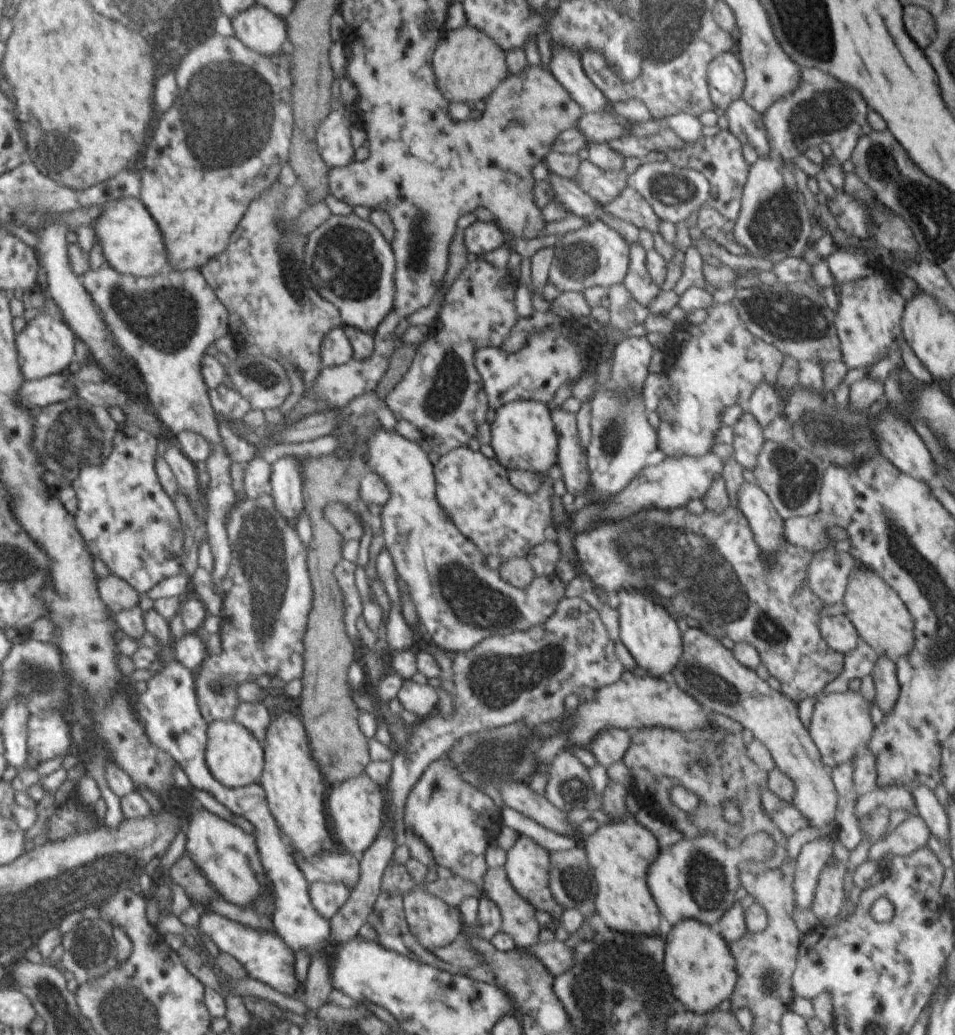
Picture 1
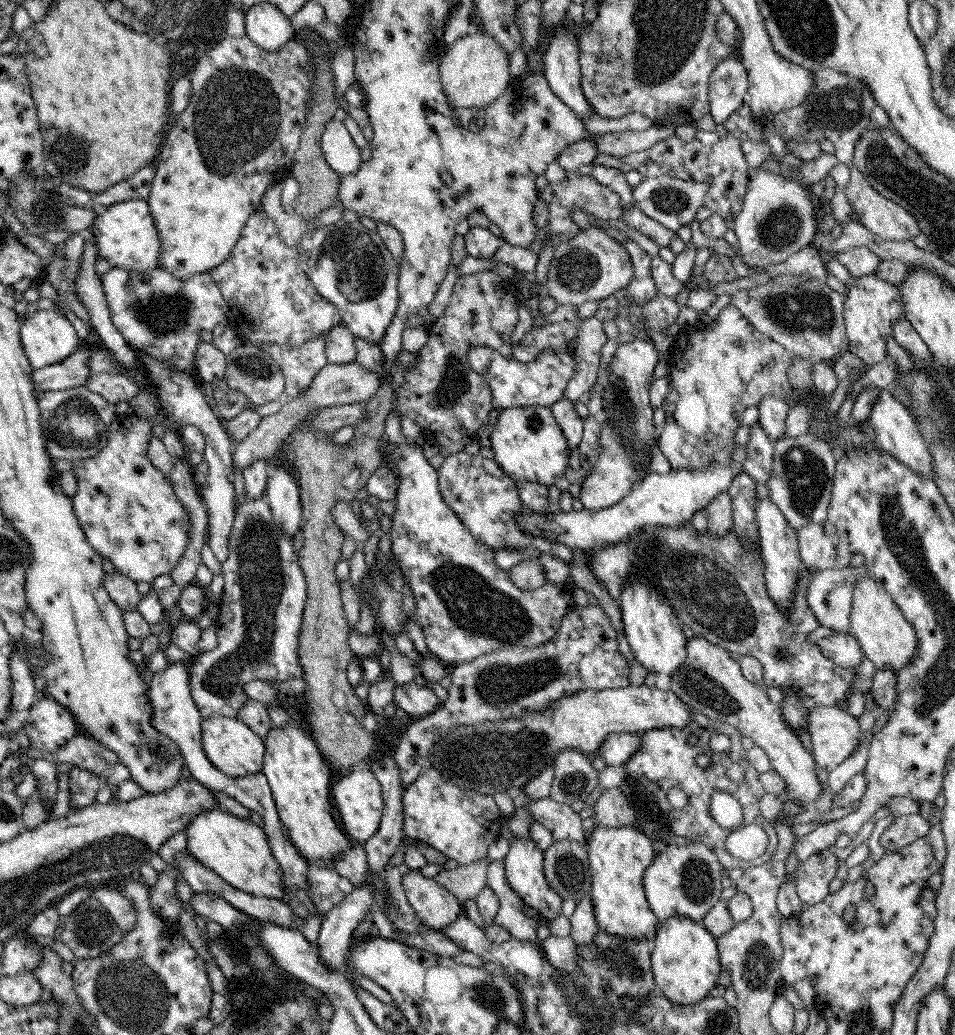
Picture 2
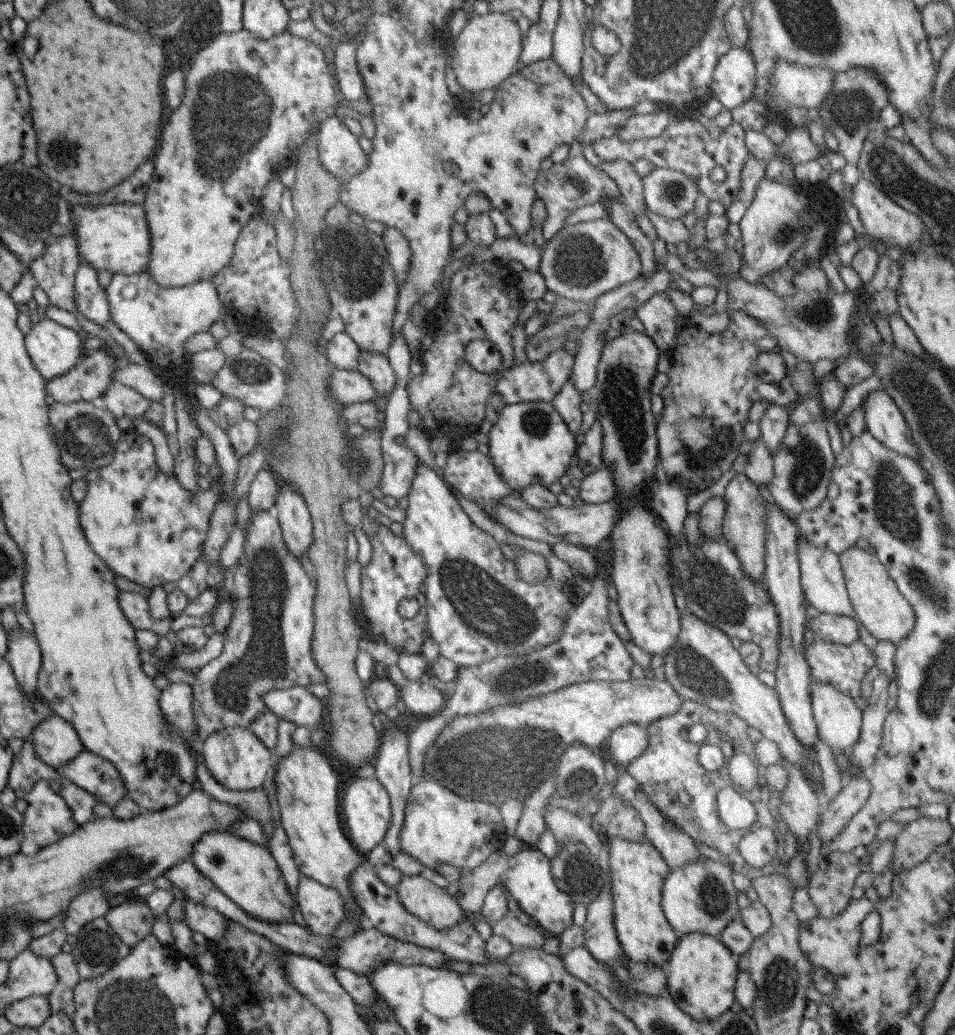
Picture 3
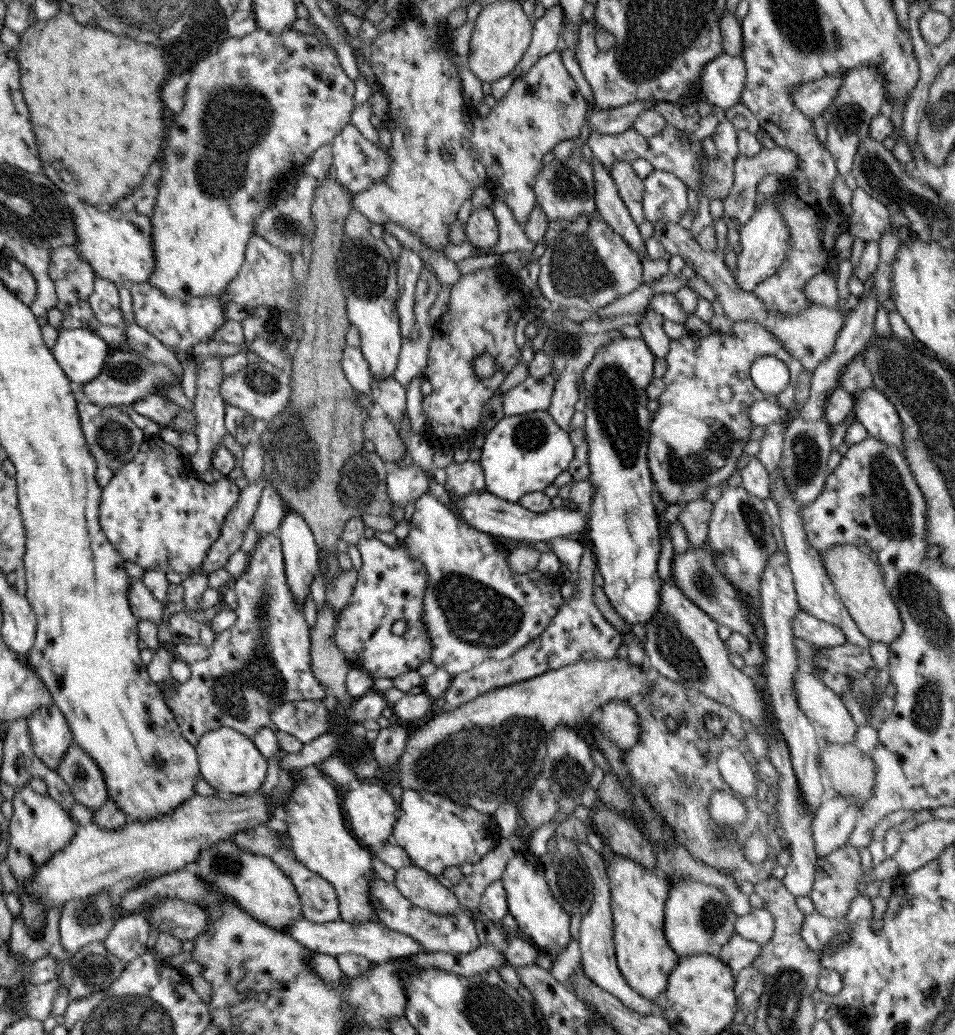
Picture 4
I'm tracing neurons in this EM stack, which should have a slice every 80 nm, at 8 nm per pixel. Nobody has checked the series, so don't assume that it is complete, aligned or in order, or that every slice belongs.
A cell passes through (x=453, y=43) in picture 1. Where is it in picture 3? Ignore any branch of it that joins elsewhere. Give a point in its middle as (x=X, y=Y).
(x=489, y=48)

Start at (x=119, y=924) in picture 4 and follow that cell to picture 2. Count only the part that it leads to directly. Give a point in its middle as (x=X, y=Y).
(x=124, y=911)

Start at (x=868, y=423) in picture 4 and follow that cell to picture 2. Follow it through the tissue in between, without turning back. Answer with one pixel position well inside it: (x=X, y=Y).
(x=896, y=429)

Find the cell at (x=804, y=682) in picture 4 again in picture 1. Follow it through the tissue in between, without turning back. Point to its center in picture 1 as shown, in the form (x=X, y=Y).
(x=841, y=726)

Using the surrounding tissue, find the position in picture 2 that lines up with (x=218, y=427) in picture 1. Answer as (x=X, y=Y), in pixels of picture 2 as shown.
(x=215, y=419)

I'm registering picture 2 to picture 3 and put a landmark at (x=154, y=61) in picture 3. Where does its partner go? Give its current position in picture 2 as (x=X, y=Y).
(x=165, y=66)

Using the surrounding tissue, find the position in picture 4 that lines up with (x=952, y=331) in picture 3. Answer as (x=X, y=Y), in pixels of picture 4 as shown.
(x=949, y=338)

